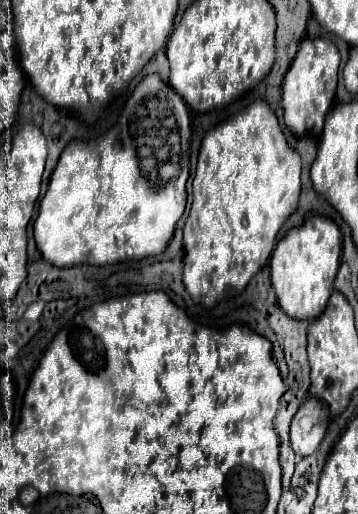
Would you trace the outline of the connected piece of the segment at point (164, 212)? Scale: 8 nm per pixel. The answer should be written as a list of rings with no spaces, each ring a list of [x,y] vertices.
[[[146,75],[126,101],[112,131],[98,141],[72,141],[60,155],[34,221],[34,237],[42,257],[50,265],[64,269],[82,263],[140,261],[162,253],[186,209],[190,133],[190,115],[182,97],[158,75]]]

